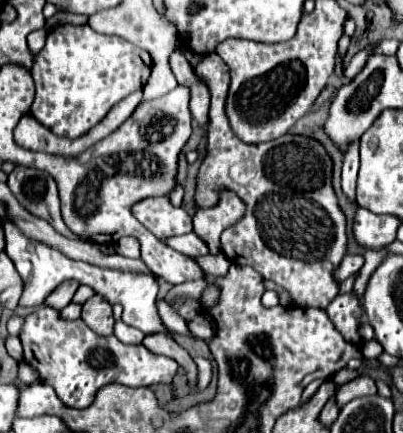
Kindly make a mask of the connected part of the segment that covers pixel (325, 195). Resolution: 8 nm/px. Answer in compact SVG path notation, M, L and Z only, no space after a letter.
M212 52L194 66L210 90L208 144L196 176L194 206L218 204L220 192L230 190L246 204L244 216L222 232L222 252L230 262L254 266L266 280L288 290L294 306L326 308L338 296L334 270L346 254L346 218L332 190L332 160L312 138L284 134L268 144L244 144L230 134L224 102L230 84L228 66Z

